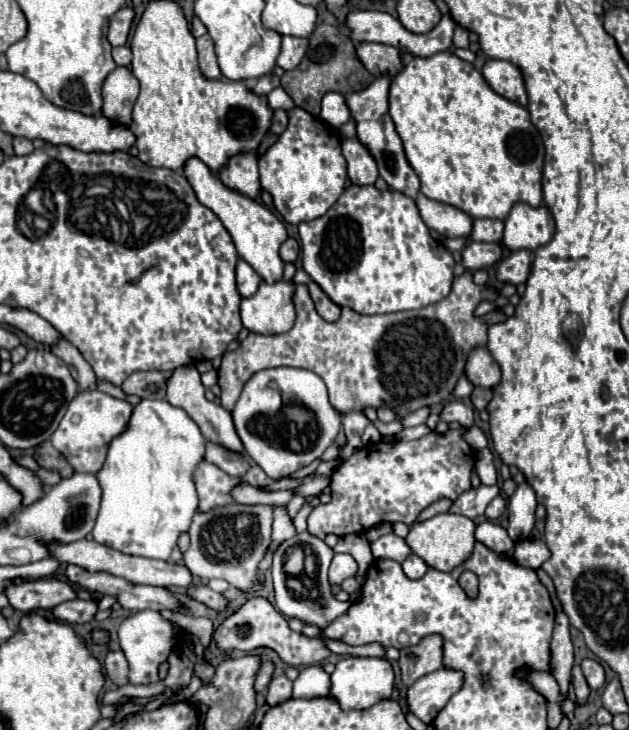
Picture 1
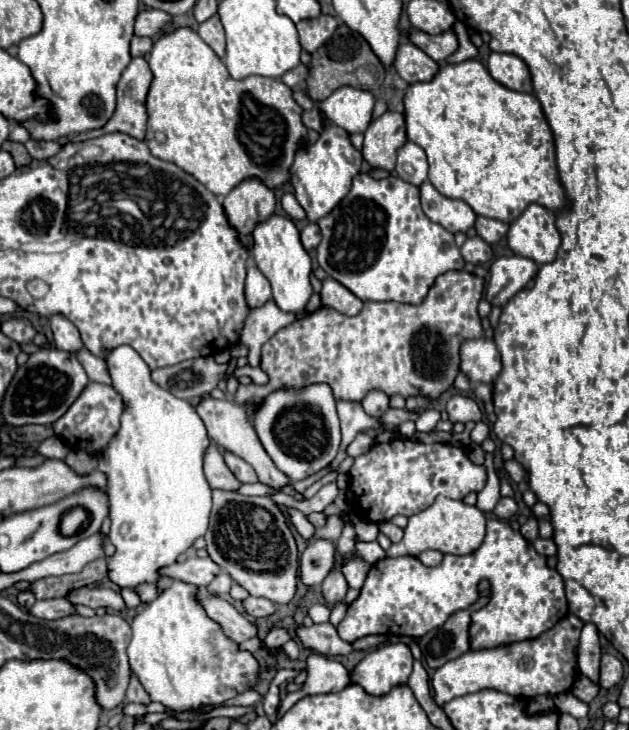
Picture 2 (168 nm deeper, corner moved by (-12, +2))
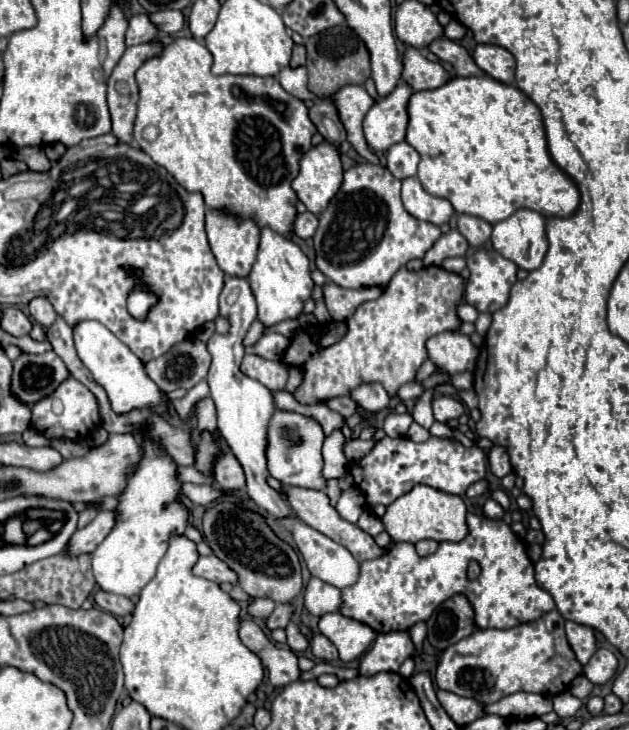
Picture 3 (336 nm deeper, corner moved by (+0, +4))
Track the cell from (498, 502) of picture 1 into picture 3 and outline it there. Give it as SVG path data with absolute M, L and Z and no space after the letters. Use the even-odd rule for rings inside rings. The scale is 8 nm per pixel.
M486 499L486 503L484 503L484 515L488 519L500 519L502 513L504 513L504 509L494 499Z

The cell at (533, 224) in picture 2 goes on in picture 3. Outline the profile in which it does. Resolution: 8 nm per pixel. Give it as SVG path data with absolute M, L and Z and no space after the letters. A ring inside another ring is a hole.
M518 209L514 215L494 225L492 245L520 269L538 269L548 251L544 223L544 215L532 209Z

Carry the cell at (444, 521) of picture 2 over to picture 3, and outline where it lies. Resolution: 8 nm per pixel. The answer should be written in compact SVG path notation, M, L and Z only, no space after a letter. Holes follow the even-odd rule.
M416 485L412 493L406 493L404 497L398 497L392 505L388 505L386 515L382 517L382 523L386 527L386 533L392 537L392 543L384 547L386 551L392 549L396 543L418 543L422 539L432 539L438 543L440 541L458 543L468 533L466 505L462 497L432 489L426 485Z

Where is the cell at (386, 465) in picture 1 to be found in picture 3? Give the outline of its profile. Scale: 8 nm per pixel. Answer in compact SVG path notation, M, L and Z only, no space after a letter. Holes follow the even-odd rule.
M382 437L366 457L348 465L348 473L354 477L354 485L364 493L368 507L388 507L398 497L410 493L416 485L428 485L444 493L464 495L472 483L484 479L486 461L480 447L468 449L462 443L452 443L448 439L430 437L424 443L414 443L408 437Z

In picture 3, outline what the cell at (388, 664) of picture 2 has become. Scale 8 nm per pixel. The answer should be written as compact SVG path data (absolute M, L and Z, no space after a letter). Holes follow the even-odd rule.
M406 631L380 633L374 645L362 655L358 671L364 677L372 677L382 671L396 673L400 665L412 655L414 643Z

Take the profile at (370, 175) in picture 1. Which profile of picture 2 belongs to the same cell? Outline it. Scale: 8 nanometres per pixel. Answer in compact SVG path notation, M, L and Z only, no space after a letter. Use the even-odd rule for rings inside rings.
M386 111L374 119L364 133L362 155L372 167L392 171L398 149L408 141L404 135L404 115L400 111Z

